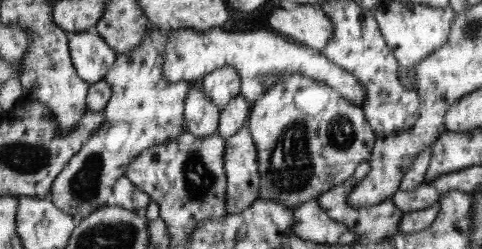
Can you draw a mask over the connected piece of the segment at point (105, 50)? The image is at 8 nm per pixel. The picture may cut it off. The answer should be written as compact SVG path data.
M96 27L86 32L76 32L69 40L69 53L79 77L90 84L105 79L118 55Z

